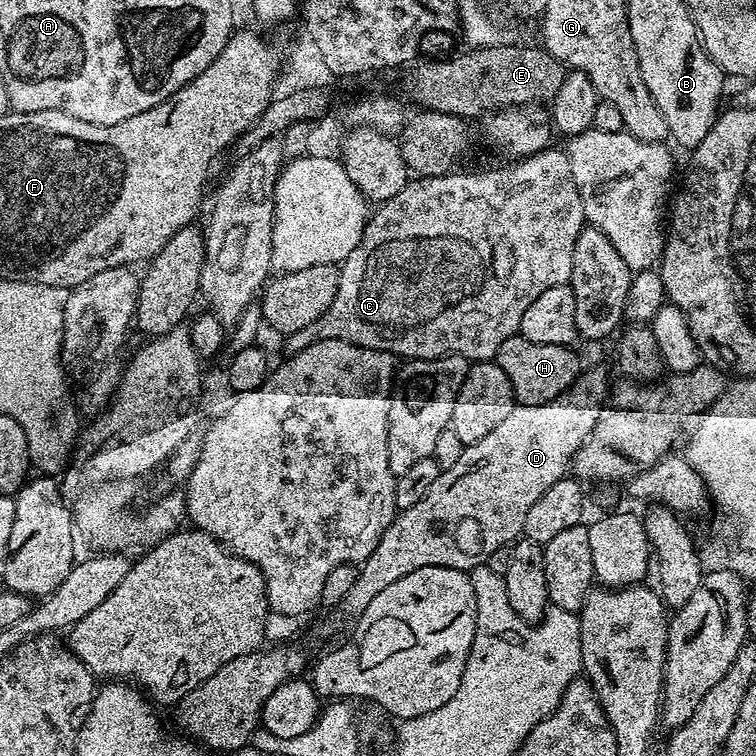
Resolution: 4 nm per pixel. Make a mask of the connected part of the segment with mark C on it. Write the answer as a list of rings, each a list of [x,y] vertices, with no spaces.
[[[557,146],[543,148],[533,156],[517,159],[509,168],[496,168],[493,172],[460,172],[453,170],[448,175],[438,177],[416,176],[409,179],[408,184],[394,198],[383,201],[376,213],[367,217],[364,234],[358,246],[350,250],[350,254],[339,265],[340,281],[338,294],[334,294],[334,302],[310,326],[291,333],[287,337],[289,353],[300,352],[319,340],[345,340],[370,350],[382,350],[397,358],[410,360],[436,360],[440,356],[461,356],[469,362],[495,361],[498,350],[506,338],[517,335],[520,331],[522,314],[538,298],[538,294],[550,290],[550,286],[568,284],[572,278],[574,266],[574,242],[578,242],[578,234],[586,226],[586,200],[580,197],[581,185],[576,183],[576,173],[572,170],[572,158],[567,151]]]

